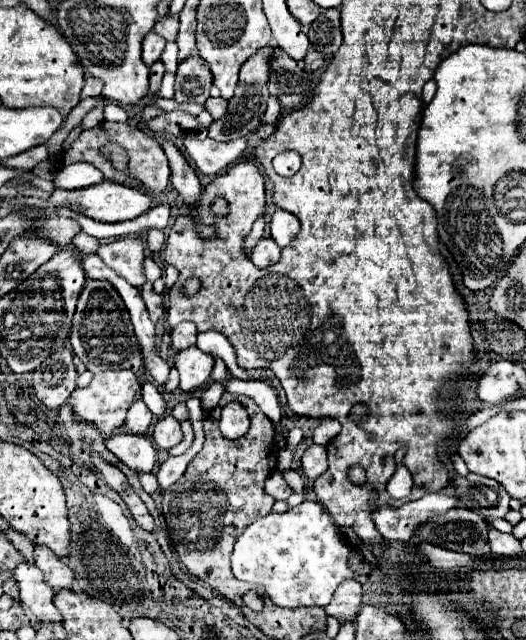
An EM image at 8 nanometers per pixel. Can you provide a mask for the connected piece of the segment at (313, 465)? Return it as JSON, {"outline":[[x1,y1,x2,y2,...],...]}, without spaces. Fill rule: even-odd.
{"outline":[[310,445,302,457,302,471,304,475,314,481,316,477,320,477,326,471,328,463,326,463,326,447,322,445]]}

